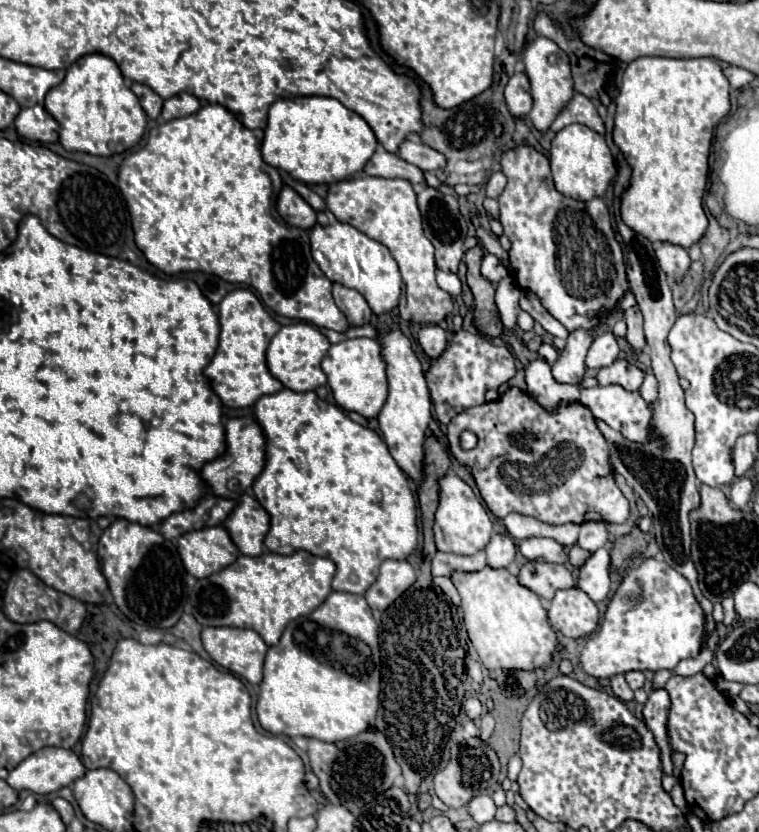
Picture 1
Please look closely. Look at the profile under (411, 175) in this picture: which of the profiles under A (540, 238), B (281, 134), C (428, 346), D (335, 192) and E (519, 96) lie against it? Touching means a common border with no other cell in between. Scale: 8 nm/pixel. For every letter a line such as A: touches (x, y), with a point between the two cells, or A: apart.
A: apart
B: touches (370, 159)
C: apart
D: touches (390, 177)
E: apart

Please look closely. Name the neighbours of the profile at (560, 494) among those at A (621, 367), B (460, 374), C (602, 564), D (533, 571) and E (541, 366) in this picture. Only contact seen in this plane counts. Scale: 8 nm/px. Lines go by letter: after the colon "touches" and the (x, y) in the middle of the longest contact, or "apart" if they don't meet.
A: apart
B: touches (463, 410)
C: apart
D: apart
E: touches (544, 407)

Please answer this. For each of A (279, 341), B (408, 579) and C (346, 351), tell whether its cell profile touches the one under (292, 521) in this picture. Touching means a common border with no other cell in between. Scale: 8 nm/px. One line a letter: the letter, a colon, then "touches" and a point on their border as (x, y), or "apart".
A: touches (299, 390)
B: touches (379, 568)
C: touches (339, 405)

